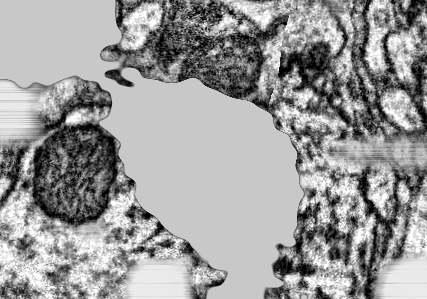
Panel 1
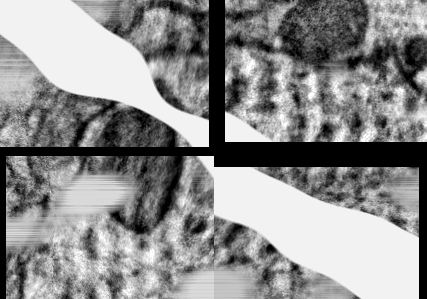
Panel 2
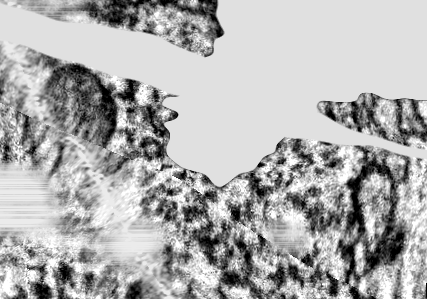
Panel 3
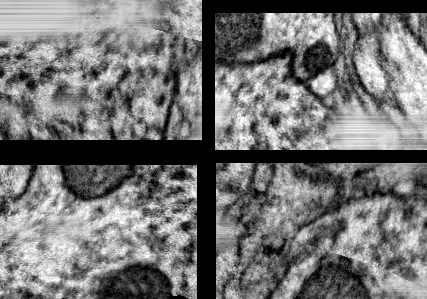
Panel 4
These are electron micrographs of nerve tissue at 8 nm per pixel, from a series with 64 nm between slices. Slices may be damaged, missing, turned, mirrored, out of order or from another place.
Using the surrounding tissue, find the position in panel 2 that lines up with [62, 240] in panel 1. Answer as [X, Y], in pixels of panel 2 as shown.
[120, 247]

